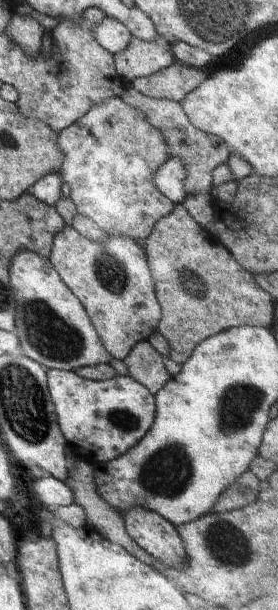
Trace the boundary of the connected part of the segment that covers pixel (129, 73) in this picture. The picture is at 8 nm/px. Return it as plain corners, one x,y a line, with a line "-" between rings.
132,35
126,49
114,55
116,71
122,80
130,83
134,78
168,69
177,61
172,53
172,46
164,37
158,35
154,37
154,41
144,41

